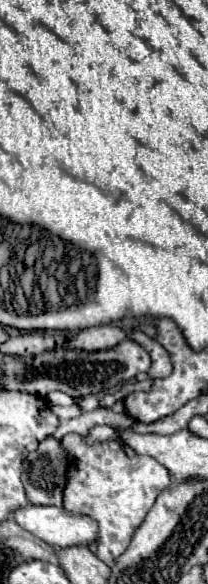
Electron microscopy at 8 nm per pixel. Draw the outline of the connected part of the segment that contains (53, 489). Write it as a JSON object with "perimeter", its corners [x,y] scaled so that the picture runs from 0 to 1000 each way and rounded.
{"perimeter":[[[226,748],[207,759],[188,759],[188,769],[149,779],[130,779],[130,793],[111,793],[111,830],[130,841],[130,851],[149,861],[178,865],[284,865],[293,861],[293,841],[303,841],[303,813],[332,786],[313,772],[293,769],[284,755],[255,748]]]}

